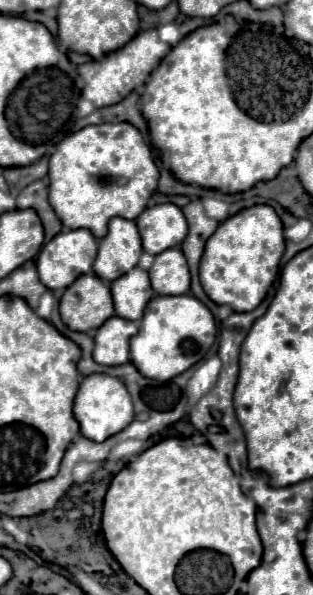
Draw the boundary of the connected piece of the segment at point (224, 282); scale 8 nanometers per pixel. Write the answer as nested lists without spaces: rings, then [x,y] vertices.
[[[252,206],[220,222],[208,238],[200,260],[200,284],[208,298],[226,304],[234,312],[254,310],[266,296],[268,286],[278,276],[278,264],[284,254],[284,226],[270,206]]]

